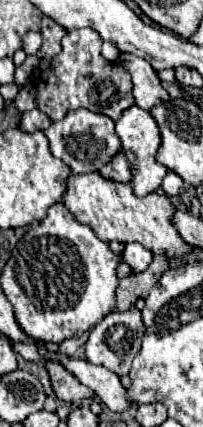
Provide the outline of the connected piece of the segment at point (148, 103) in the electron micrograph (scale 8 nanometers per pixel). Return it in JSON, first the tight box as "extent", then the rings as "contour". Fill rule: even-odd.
{"extent":[118,54,170,110],"contour":[[[122,54],[118,62],[132,76],[132,84],[134,84],[132,94],[134,94],[136,106],[140,106],[142,110],[152,110],[154,106],[170,100],[168,92],[162,88],[160,80],[156,76],[156,70],[144,58],[138,58],[132,54]]]}

